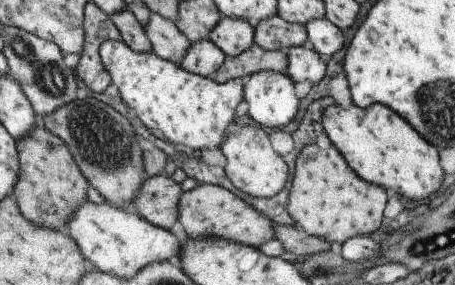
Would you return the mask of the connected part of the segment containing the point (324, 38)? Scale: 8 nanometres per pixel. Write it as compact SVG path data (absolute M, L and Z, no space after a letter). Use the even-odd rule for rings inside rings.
M325 16L305 24L308 44L322 56L331 56L344 48L344 32Z

